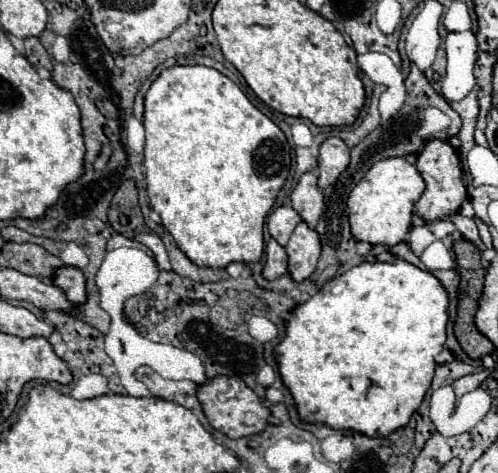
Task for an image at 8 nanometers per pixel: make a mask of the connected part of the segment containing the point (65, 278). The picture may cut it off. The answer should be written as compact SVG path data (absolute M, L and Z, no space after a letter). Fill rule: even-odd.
M65 265L63 269L59 269L59 273L55 273L53 285L59 287L59 289L63 289L65 297L73 305L85 303L85 277L83 277L81 269Z

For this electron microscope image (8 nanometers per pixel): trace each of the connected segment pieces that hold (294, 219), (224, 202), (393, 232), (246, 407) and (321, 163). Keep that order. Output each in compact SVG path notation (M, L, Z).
M277 207L269 219L267 219L267 229L269 229L269 235L279 241L279 245L287 245L293 229L299 225L301 217L291 209L291 207Z
M177 65L177 67L169 67L163 69L163 73L157 77L157 81L149 87L147 95L145 95L145 113L143 113L143 125L145 125L145 181L147 181L147 195L151 199L151 207L153 211L161 217L163 227L173 235L173 239L177 241L179 249L199 267L227 267L233 261L241 261L241 263L255 263L261 259L263 255L263 225L265 225L265 217L269 213L269 209L275 203L275 197L279 193L279 189L285 183L285 175L283 171L289 165L289 143L283 135L283 131L267 117L263 115L245 95L243 91L223 73L219 73L213 67L205 67L205 65Z
M403 157L393 159L381 159L377 161L363 179L353 187L347 199L347 215L351 233L357 241L369 243L369 245L397 245L405 239L405 235L411 229L413 219L413 203L421 197L425 191L425 183L415 169L415 165L407 163Z
M223 375L213 377L207 383L199 385L199 403L201 403L203 413L205 413L207 421L211 423L211 427L217 429L217 431L221 431L221 433L225 433L231 439L251 437L255 433L263 431L265 425L267 425L267 419L269 419L269 409L265 409L261 405L259 397L245 383L241 383L241 387L239 387L239 391L237 391L235 397L221 399L219 395L227 393L227 391L229 391L229 377L223 377Z
M329 137L321 143L319 159L317 159L317 185L319 189L327 189L333 185L339 175L349 165L349 147L339 137Z

